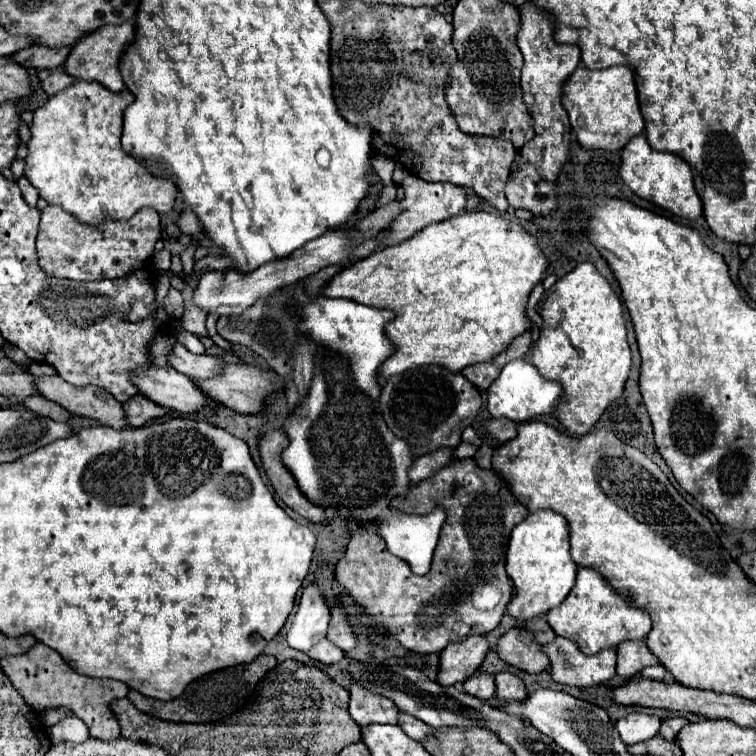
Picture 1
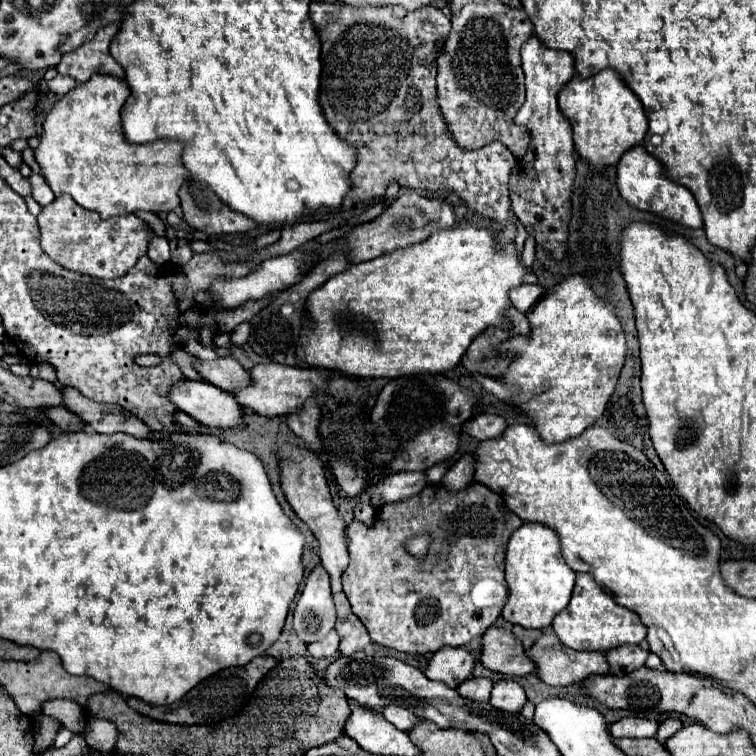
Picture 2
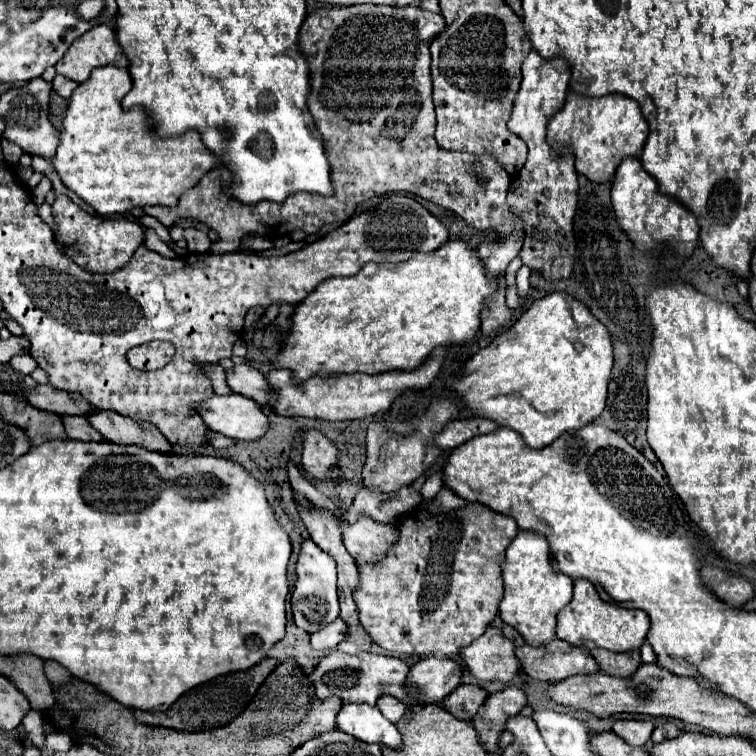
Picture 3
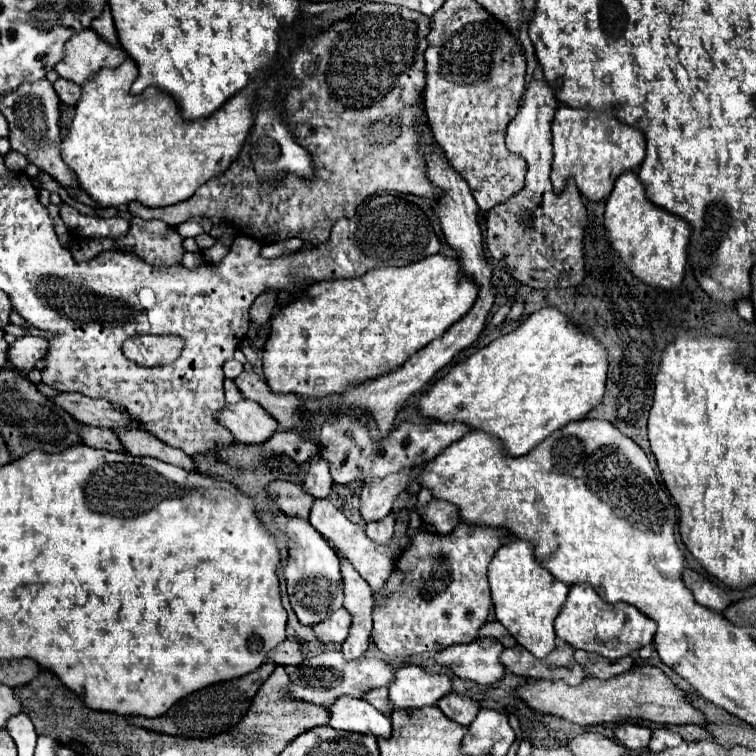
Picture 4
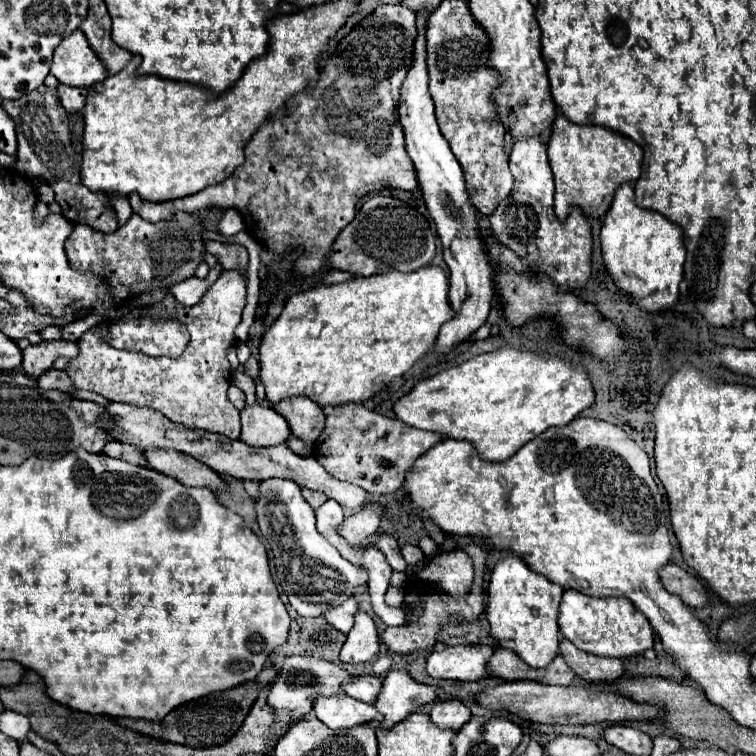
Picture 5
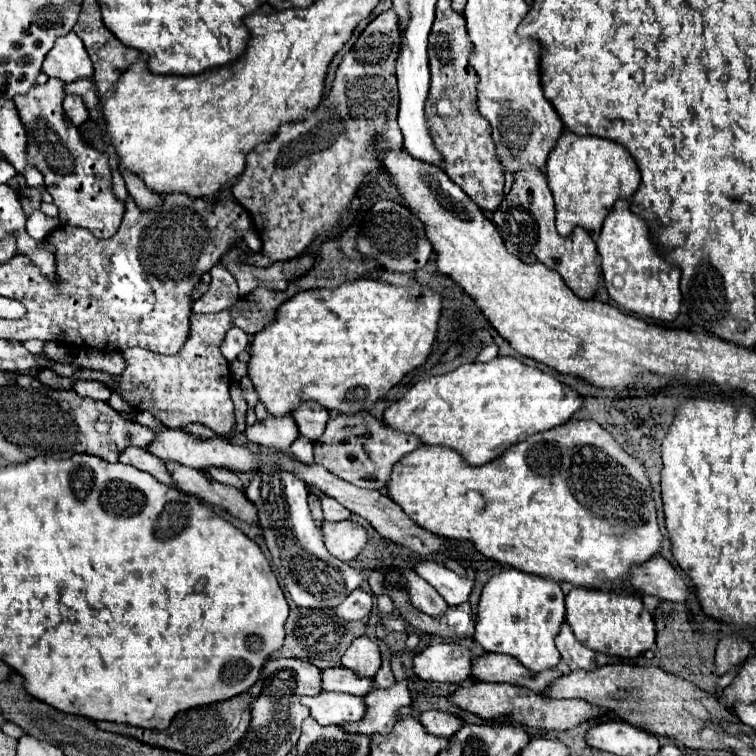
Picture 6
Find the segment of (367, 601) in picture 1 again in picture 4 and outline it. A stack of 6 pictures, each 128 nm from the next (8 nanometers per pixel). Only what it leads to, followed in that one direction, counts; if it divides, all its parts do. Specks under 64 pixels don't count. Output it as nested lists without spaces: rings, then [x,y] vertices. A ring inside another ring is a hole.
[[[458,524],[456,530],[448,536],[420,530],[418,536],[412,538],[406,552],[402,552],[400,558],[396,560],[394,572],[382,590],[382,604],[374,606],[372,610],[374,618],[372,640],[376,642],[376,646],[388,656],[412,656],[424,652],[434,654],[454,644],[474,642],[492,606],[486,572],[500,544],[502,544],[502,532],[486,526],[478,528],[478,526]]]

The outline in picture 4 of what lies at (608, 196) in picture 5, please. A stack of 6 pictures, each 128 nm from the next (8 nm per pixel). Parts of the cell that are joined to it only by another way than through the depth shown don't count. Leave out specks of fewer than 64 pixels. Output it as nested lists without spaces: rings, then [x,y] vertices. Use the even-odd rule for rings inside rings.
[[[560,106],[552,122],[552,144],[554,144],[554,164],[552,164],[552,184],[554,192],[560,194],[568,178],[574,178],[580,194],[590,202],[604,200],[620,174],[628,170],[638,170],[646,154],[646,138],[640,130],[630,128],[616,120],[614,114],[596,110],[574,110]]]

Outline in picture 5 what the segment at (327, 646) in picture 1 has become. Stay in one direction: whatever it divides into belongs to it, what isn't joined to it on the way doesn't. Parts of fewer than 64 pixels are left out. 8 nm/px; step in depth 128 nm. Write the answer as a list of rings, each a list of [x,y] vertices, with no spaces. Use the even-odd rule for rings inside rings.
[[[350,596],[344,604],[328,610],[324,614],[324,618],[328,620],[328,624],[332,624],[334,628],[338,628],[340,632],[350,632],[352,624],[354,624],[354,614],[358,612],[358,600],[354,596]]]

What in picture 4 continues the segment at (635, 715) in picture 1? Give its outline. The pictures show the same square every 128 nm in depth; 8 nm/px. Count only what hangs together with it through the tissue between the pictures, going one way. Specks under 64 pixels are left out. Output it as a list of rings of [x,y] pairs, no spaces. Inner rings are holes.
[[[620,724],[616,728],[616,740],[622,742],[628,750],[646,750],[650,742],[650,728],[638,724]]]

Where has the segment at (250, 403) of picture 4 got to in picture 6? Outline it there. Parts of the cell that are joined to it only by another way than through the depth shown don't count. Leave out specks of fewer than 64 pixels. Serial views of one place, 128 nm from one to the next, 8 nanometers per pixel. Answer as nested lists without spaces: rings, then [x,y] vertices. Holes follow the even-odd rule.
[[[268,416],[266,420],[256,422],[254,426],[248,426],[244,434],[250,442],[280,450],[280,452],[286,452],[292,446],[292,442],[300,436],[292,416],[284,416],[284,418]]]

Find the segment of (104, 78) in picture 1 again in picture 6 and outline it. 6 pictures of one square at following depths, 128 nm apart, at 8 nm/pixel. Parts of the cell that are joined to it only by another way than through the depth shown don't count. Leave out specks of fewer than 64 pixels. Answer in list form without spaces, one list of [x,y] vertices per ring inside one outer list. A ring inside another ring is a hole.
[[[70,32],[56,40],[42,64],[42,72],[68,84],[78,78],[92,78],[94,68],[84,42],[74,32]]]

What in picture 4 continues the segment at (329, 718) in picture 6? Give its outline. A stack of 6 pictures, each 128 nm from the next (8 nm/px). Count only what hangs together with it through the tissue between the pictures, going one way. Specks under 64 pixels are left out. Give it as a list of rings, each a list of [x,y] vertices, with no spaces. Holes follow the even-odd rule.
[[[340,696],[332,702],[328,726],[346,732],[360,732],[360,734],[374,734],[380,738],[388,738],[392,734],[390,718],[378,712],[372,704],[362,698],[348,698]]]

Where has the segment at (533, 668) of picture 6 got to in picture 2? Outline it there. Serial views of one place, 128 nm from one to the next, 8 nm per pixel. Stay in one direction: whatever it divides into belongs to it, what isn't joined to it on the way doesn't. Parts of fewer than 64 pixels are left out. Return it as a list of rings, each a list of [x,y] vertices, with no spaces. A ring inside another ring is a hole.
[[[522,524],[508,542],[506,552],[506,582],[510,588],[502,618],[510,624],[542,630],[552,624],[554,616],[568,606],[574,588],[574,572],[562,558],[556,532],[544,524]]]

